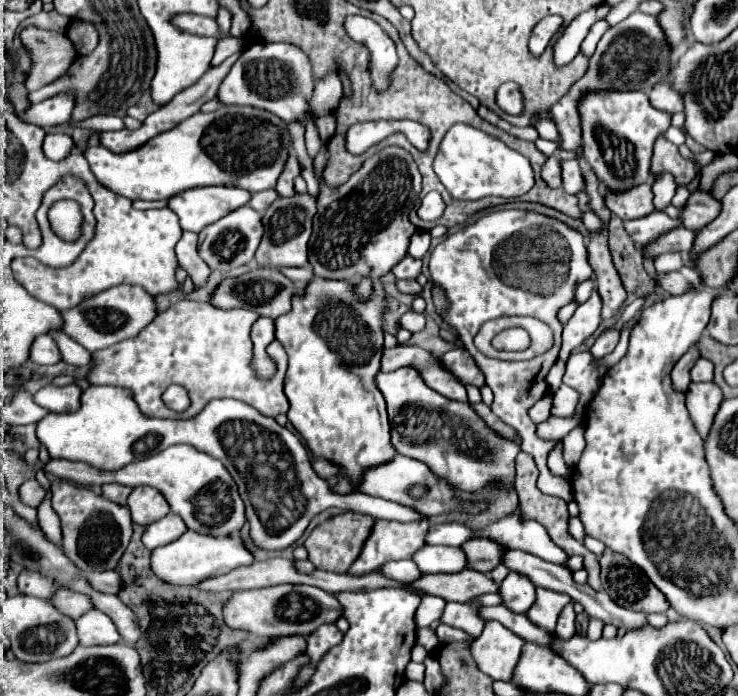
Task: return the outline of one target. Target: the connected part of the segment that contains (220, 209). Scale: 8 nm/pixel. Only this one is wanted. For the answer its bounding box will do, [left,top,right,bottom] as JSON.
[167,186,251,232]

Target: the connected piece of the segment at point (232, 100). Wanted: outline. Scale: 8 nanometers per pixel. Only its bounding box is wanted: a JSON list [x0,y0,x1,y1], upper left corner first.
[219,42,315,122]

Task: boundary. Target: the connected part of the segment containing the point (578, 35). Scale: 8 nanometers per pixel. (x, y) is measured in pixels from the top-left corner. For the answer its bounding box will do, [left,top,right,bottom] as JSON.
[553,4,609,68]

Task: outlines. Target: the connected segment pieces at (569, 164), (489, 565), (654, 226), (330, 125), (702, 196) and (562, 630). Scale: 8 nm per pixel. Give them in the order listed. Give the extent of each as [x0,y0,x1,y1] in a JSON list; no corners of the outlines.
[[561,149,583,194],[463,538,503,574],[623,210,681,246],[315,114,335,142],[679,188,721,232],[555,602,575,640]]

